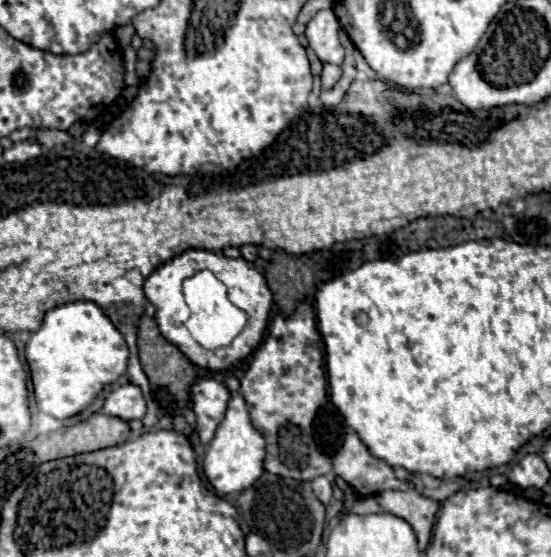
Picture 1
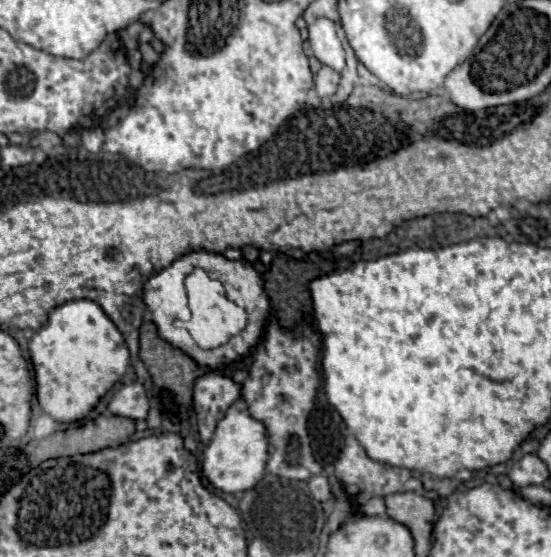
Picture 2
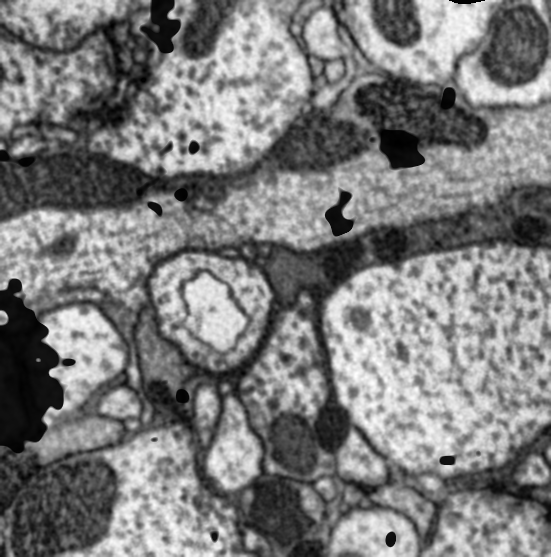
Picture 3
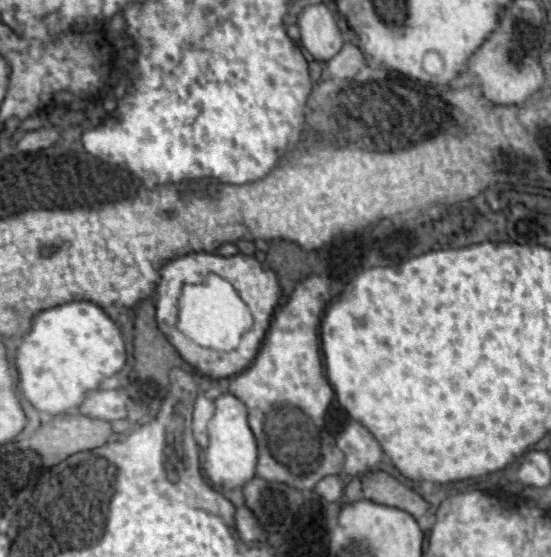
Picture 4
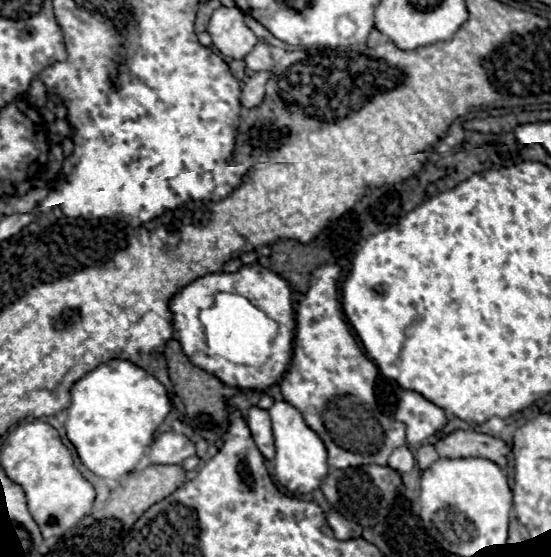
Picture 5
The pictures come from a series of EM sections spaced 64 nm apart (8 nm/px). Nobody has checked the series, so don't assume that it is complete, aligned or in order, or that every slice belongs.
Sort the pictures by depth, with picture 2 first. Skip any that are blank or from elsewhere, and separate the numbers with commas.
2, 1, 3, 5, 4

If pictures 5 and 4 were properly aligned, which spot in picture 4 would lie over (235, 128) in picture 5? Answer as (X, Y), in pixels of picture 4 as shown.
(295, 125)

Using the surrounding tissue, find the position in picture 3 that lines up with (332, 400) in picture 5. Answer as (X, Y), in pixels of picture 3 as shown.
(281, 410)

